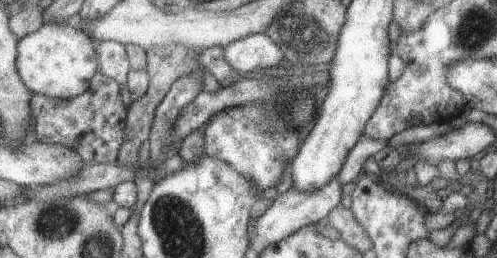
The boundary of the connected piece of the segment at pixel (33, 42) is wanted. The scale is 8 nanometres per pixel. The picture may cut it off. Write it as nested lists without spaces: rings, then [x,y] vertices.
[[[47,22],[38,32],[30,34],[20,42],[18,64],[21,75],[35,94],[47,94],[52,98],[58,97],[59,99],[82,96],[91,89],[95,77],[101,71],[100,55],[95,44],[96,40],[84,30],[65,23]]]

